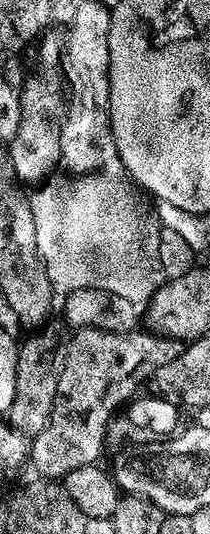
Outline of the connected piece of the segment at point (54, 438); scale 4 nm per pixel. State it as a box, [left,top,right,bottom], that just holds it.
[31,329,182,479]

